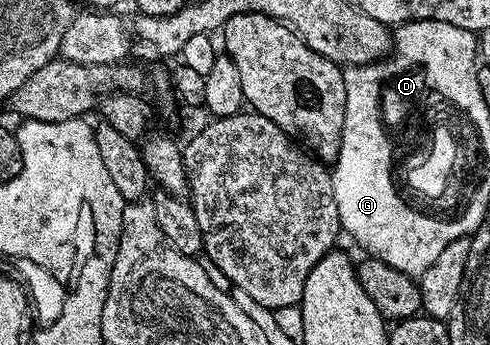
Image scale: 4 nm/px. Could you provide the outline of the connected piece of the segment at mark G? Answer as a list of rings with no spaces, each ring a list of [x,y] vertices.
[[[370,75],[369,78],[369,92],[366,94],[355,94],[355,86],[348,84],[345,88],[345,128],[343,129],[343,135],[341,136],[341,148],[339,149],[339,156],[337,159],[337,167],[339,166],[339,174],[337,173],[333,177],[333,192],[335,193],[335,199],[337,200],[337,208],[339,209],[339,225],[347,234],[360,246],[361,249],[367,250],[366,252],[372,258],[380,258],[385,260],[385,264],[389,264],[393,268],[397,268],[397,272],[405,272],[412,276],[418,276],[424,274],[426,270],[433,264],[433,260],[437,260],[437,256],[427,256],[427,254],[435,254],[435,252],[445,252],[443,244],[445,242],[407,242],[407,228],[411,224],[411,218],[415,216],[409,216],[407,208],[405,206],[399,206],[399,198],[395,198],[395,194],[391,194],[391,182],[387,182],[387,156],[377,156],[377,158],[367,158],[367,126],[372,131],[379,132],[379,115],[376,114],[376,101],[374,96],[378,94],[379,77]]]

